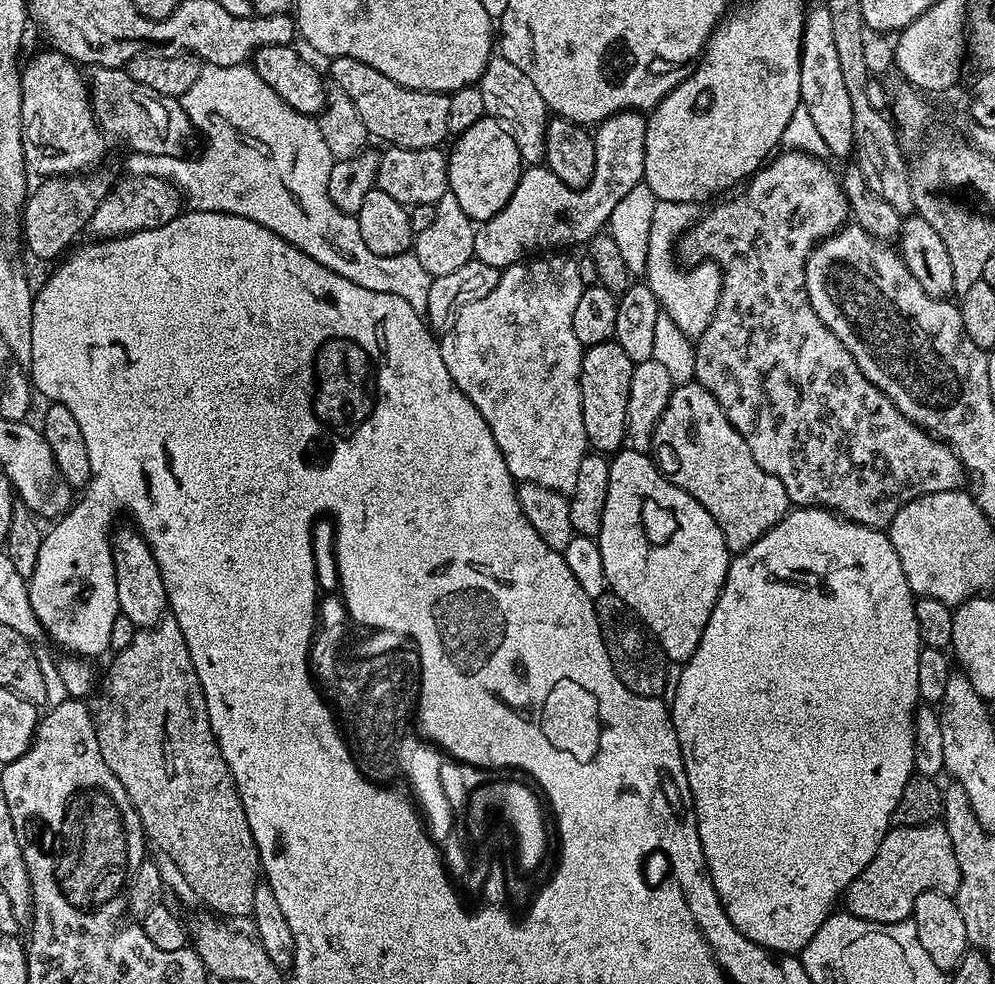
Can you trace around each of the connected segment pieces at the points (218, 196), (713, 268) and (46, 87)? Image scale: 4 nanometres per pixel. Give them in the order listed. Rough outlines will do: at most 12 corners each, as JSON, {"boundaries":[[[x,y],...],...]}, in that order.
{"boundaries":[[[248,64],[179,98],[200,156],[135,157],[198,212],[250,218],[334,274],[428,310],[328,193],[330,146]],[[657,200],[644,272],[682,334],[700,337],[724,289],[714,261],[676,265],[695,204]],[[23,65],[29,173],[87,173],[104,156],[81,65]]]}

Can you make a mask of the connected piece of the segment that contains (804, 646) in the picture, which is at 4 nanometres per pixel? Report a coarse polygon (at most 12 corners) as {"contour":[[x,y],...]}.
{"contour":[[887,531],[733,555],[670,703],[726,918],[799,954],[914,775]]}

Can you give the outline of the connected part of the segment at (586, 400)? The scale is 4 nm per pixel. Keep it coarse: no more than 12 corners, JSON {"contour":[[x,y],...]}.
{"contour":[[615,339],[589,344],[580,363],[586,438],[621,451],[634,365]]}

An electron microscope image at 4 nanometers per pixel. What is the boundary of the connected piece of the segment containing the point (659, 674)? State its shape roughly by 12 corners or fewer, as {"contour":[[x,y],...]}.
{"contour":[[611,590],[594,603],[618,678],[662,697],[670,663]]}

